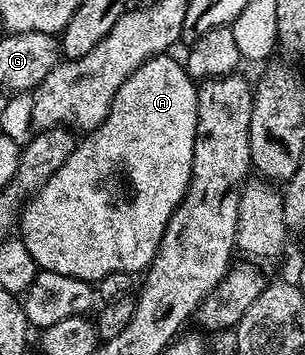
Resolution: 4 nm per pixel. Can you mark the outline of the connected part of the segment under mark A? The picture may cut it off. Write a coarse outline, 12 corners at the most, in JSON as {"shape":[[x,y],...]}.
{"shape":[[152,56],[25,205],[38,269],[141,274],[193,173],[197,89]]}

